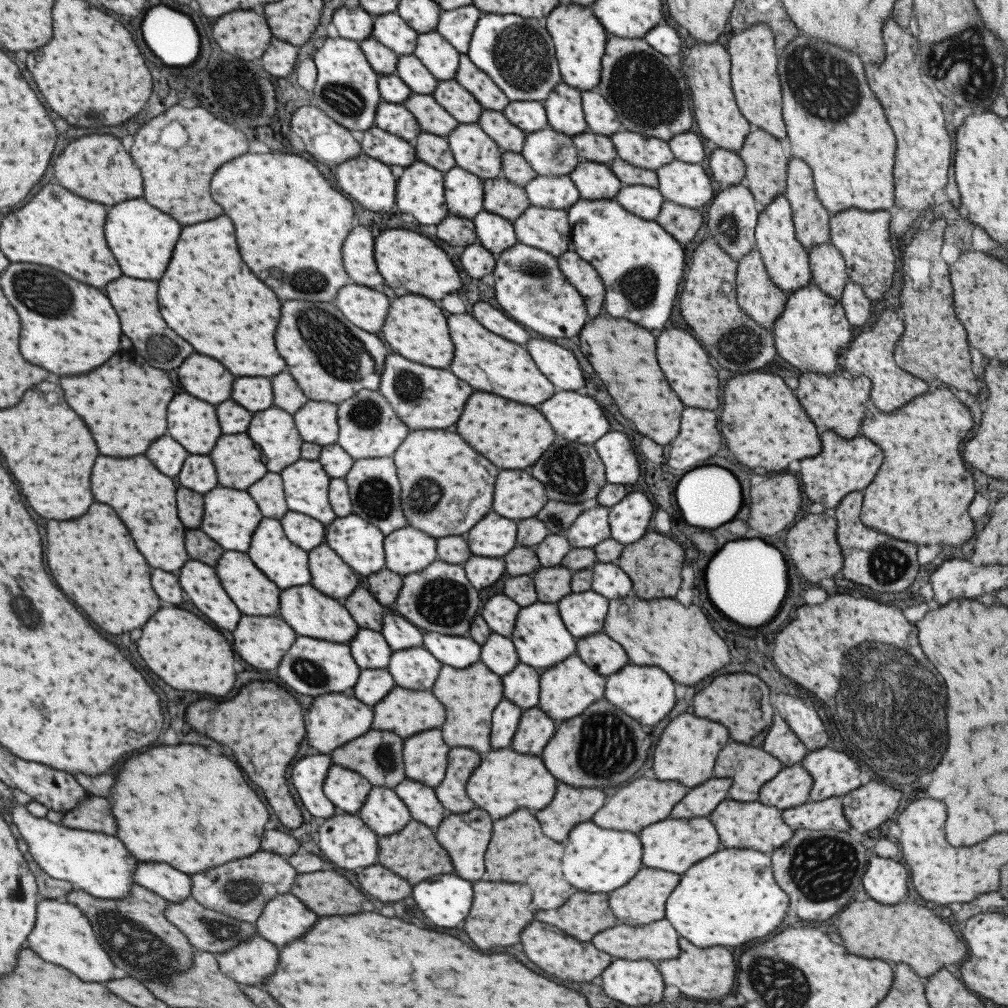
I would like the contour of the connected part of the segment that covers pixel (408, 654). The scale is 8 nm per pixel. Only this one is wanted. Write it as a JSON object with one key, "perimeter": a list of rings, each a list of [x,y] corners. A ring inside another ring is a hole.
{"perimeter":[[[409,648],[392,651],[388,660],[387,670],[393,676],[393,682],[407,690],[427,690],[431,688],[439,670],[435,660],[423,648]]]}

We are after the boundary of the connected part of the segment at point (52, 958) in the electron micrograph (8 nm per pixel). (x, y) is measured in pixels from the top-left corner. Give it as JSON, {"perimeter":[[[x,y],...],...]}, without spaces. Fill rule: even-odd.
{"perimeter":[[[43,899],[36,904],[36,917],[31,934],[27,936],[27,948],[33,950],[41,960],[55,966],[63,966],[85,982],[105,982],[113,978],[113,964],[99,946],[89,926],[88,918],[64,899]]]}

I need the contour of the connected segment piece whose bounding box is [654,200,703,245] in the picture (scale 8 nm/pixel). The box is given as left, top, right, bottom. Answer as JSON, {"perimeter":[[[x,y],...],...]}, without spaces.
{"perimeter":[[[667,200],[661,205],[659,214],[654,219],[661,228],[664,228],[677,242],[687,244],[699,230],[703,218],[695,208],[679,206]]]}

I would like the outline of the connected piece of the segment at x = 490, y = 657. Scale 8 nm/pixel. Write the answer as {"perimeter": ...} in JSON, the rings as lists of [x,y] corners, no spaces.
{"perimeter":[[[491,634],[480,648],[479,661],[493,674],[502,677],[518,663],[518,656],[509,638]]]}

